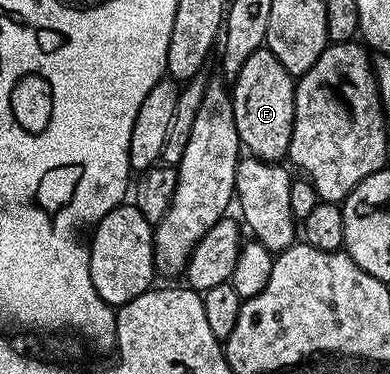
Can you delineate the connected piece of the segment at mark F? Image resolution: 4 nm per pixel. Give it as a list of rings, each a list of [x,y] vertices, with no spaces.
[[[269,50],[255,51],[253,57],[241,65],[241,73],[233,79],[231,100],[239,141],[248,156],[267,163],[280,162],[286,156],[293,137],[295,85],[296,80],[287,72],[285,65],[281,65]]]

